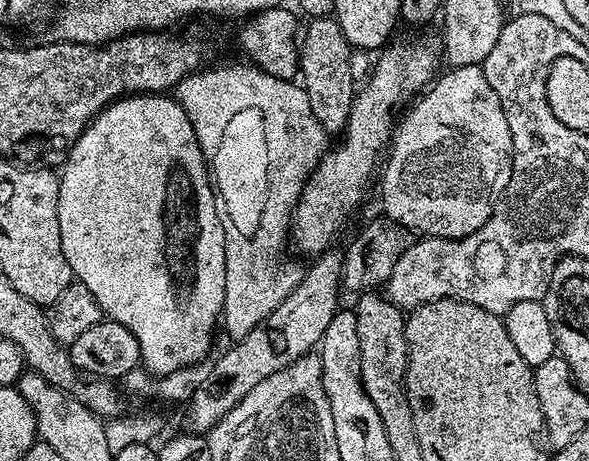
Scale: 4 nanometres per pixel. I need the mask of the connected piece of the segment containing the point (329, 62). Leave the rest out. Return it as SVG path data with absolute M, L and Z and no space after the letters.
M319 16L305 25L298 45L298 67L300 84L308 94L308 106L312 106L312 114L316 114L316 122L327 134L341 134L346 129L348 114L352 114L352 106L356 95L354 84L354 60L348 38L344 38L344 30L340 30L337 19L330 16Z

